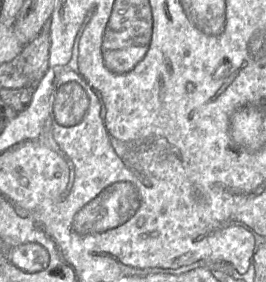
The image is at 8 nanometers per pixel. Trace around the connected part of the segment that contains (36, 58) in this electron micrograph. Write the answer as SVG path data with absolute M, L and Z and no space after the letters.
M41 32L31 42L24 45L16 60L16 67L25 75L30 84L36 84L48 69L50 36Z

